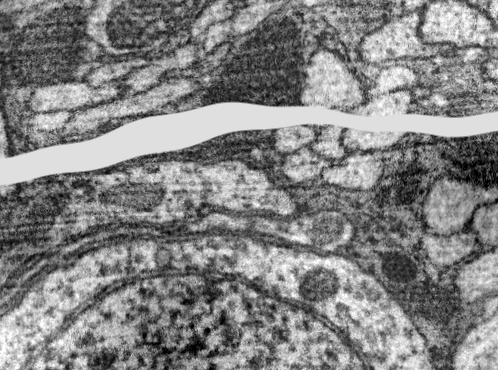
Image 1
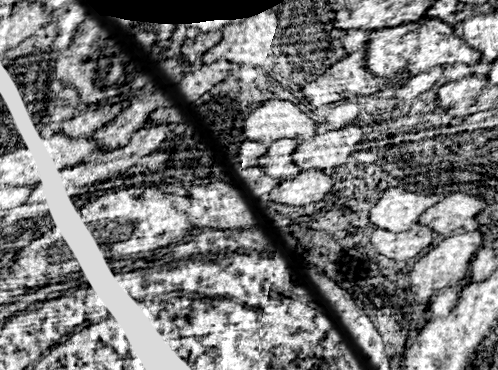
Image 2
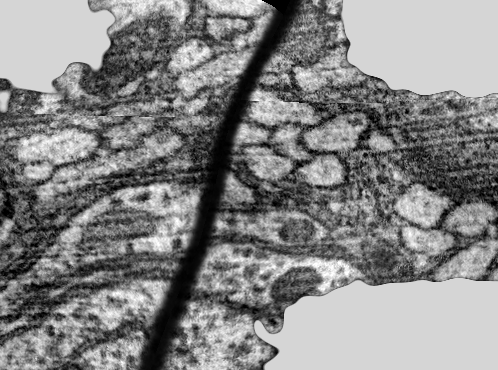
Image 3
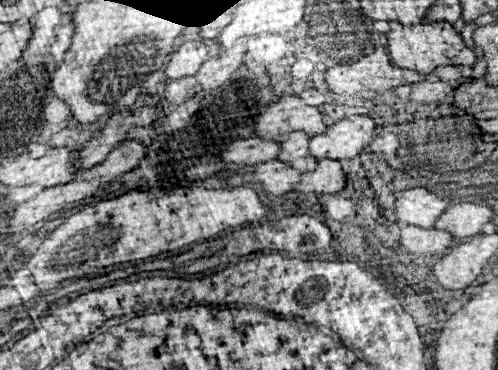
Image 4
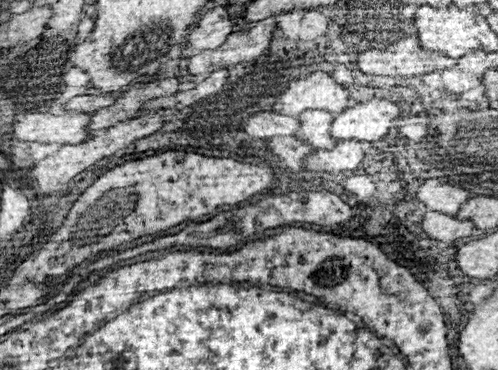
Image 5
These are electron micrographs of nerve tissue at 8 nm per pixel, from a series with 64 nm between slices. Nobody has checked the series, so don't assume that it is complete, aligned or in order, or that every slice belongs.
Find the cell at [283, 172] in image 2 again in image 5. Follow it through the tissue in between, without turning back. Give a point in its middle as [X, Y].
[315, 127]

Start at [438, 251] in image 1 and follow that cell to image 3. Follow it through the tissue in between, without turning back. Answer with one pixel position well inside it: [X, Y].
[436, 243]

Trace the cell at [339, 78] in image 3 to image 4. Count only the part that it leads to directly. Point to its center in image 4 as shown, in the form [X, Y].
[376, 73]

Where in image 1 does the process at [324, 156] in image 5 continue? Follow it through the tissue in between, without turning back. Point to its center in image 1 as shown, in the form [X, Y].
[358, 171]

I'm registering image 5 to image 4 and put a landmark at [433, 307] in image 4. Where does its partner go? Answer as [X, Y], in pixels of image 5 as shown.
[461, 294]

